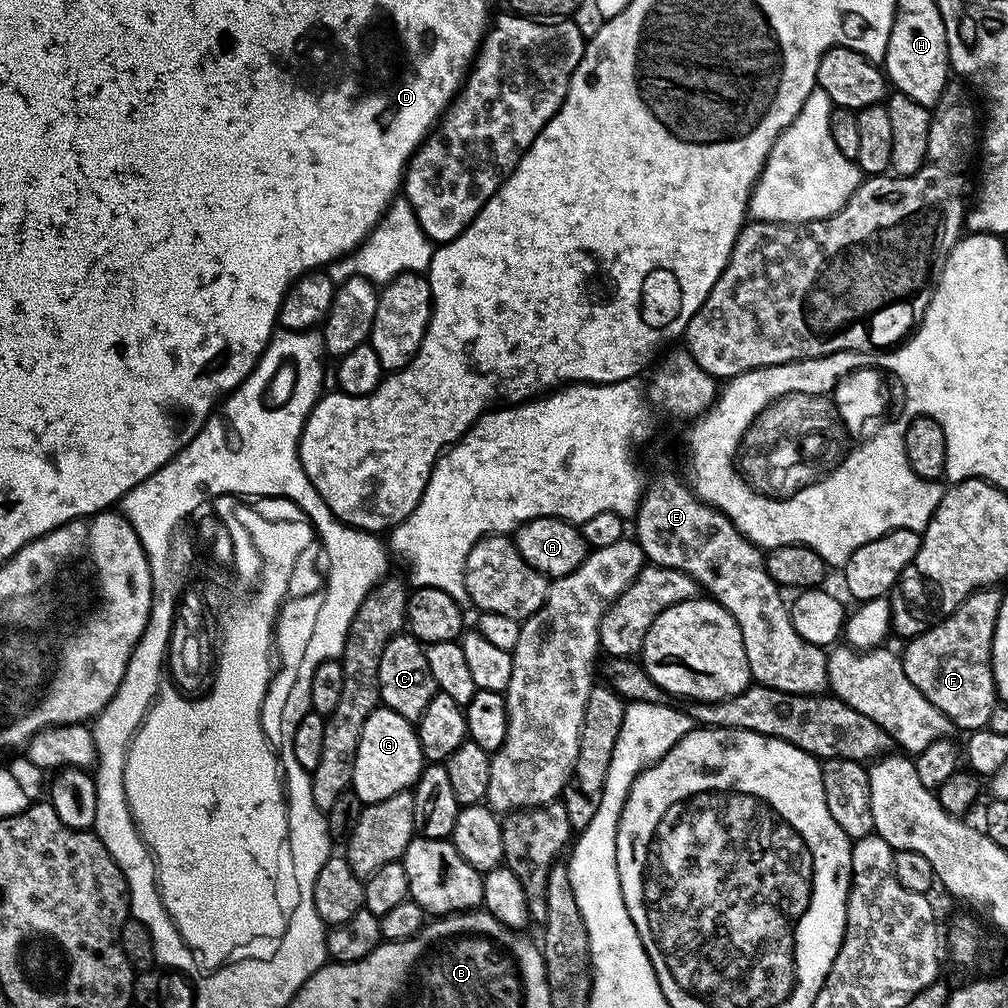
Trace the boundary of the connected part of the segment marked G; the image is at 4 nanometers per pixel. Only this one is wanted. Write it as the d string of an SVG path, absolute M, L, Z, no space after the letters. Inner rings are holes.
M378 706L362 726L362 738L354 758L351 791L356 792L361 805L382 802L399 792L409 791L415 785L426 761L416 737L413 721L402 718L394 710Z

